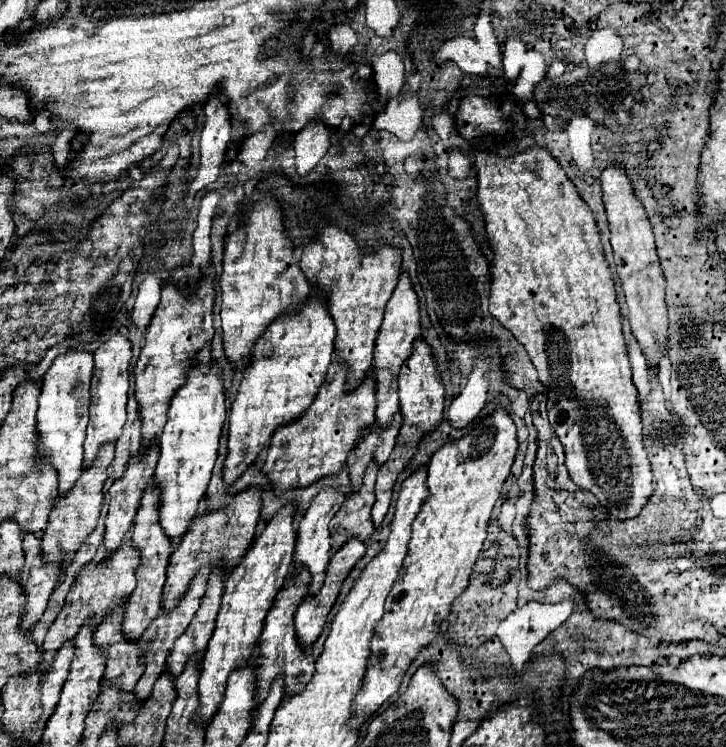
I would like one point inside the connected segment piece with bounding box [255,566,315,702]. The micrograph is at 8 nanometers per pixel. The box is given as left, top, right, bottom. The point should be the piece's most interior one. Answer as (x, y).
(280, 651)

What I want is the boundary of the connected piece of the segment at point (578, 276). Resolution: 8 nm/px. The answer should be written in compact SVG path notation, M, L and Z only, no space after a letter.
M529 146L507 158L483 148L471 154L491 252L489 312L513 332L537 368L539 382L547 390L549 422L565 446L565 464L573 482L593 492L611 516L633 518L653 494L651 466L643 448L637 388L631 382L613 276L603 256L595 218L547 148Z

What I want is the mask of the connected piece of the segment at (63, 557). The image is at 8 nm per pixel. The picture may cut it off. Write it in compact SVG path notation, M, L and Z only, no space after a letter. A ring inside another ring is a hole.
M113 442L103 444L97 452L97 458L91 462L91 466L83 468L75 486L67 494L59 494L53 500L47 530L45 530L45 536L41 540L43 556L45 556L47 562L59 560L63 566L67 566L73 560L73 554L83 544L83 540L87 538L87 534L97 526L101 500L103 500L103 484L107 480L107 466L111 464L113 456L115 456L115 444Z

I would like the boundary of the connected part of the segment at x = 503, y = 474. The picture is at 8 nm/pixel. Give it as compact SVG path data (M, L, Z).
M497 408L493 414L479 418L465 436L461 436L453 442L445 442L433 454L433 458L429 462L429 478L427 478L429 498L423 502L423 508L413 522L409 552L407 552L403 566L399 570L399 576L387 596L385 616L375 630L375 640L371 640L371 656L369 656L369 664L367 664L367 674L363 678L363 688L353 702L353 710L355 710L355 714L353 714L355 718L351 718L353 728L361 726L387 698L391 698L397 692L405 670L409 668L409 664L413 662L417 652L433 640L435 630L447 618L455 596L461 594L465 590L465 586L469 584L471 568L473 568L473 564L481 552L481 546L487 538L487 524L491 520L493 506L501 496L503 482L507 480L507 476L511 472L515 452L517 452L515 424L505 408Z

